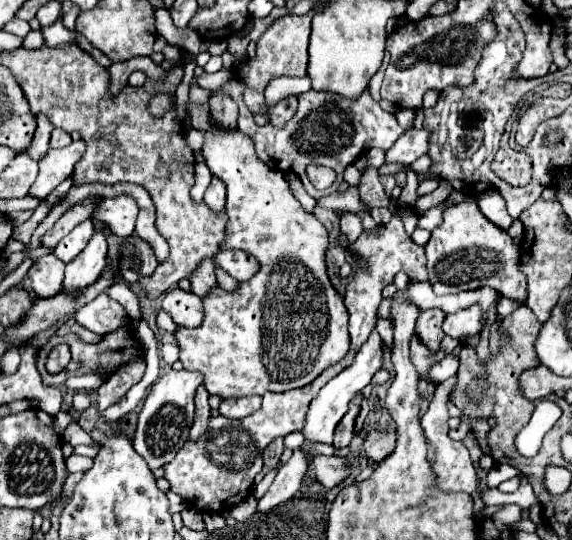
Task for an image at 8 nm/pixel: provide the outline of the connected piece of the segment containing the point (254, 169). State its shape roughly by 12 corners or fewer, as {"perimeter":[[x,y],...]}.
{"perimeter":[[250,137],[202,155],[258,273],[174,337],[220,397],[312,383],[350,345],[328,231]]}

